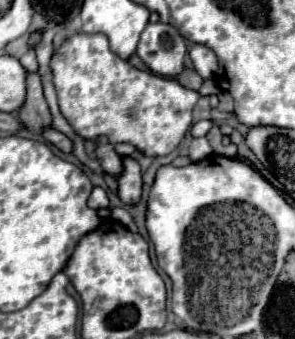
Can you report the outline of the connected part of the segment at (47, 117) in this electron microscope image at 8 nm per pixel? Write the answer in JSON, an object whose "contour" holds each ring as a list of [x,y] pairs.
{"contour":[[[27,73],[27,97],[19,109],[19,115],[33,133],[41,133],[43,127],[51,127],[51,113],[43,97],[39,73]]]}

